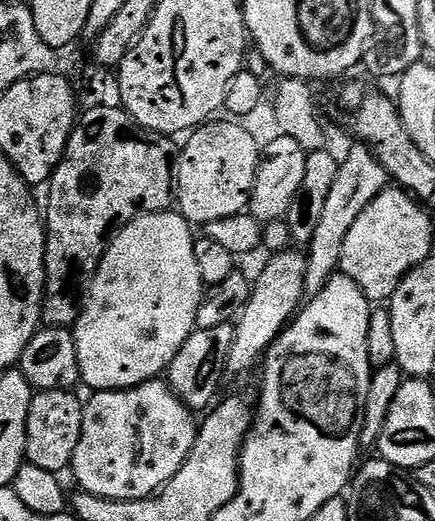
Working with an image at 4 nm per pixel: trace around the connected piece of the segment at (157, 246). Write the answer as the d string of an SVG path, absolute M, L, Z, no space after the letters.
M174 209L157 211L154 215L142 215L136 221L132 221L128 226L122 228L117 235L111 238L104 257L98 262L98 267L93 275L89 276L90 296L86 299L86 304L82 307L82 312L77 312L76 322L72 328L76 349L78 350L78 373L83 384L87 383L91 392L100 391L127 391L130 387L138 387L142 383L149 383L157 380L158 375L169 368L170 363L176 357L176 353L188 341L198 327L198 308L202 306L204 298L204 284L202 278L192 266L192 244L196 238L192 233L191 223L184 216Z

